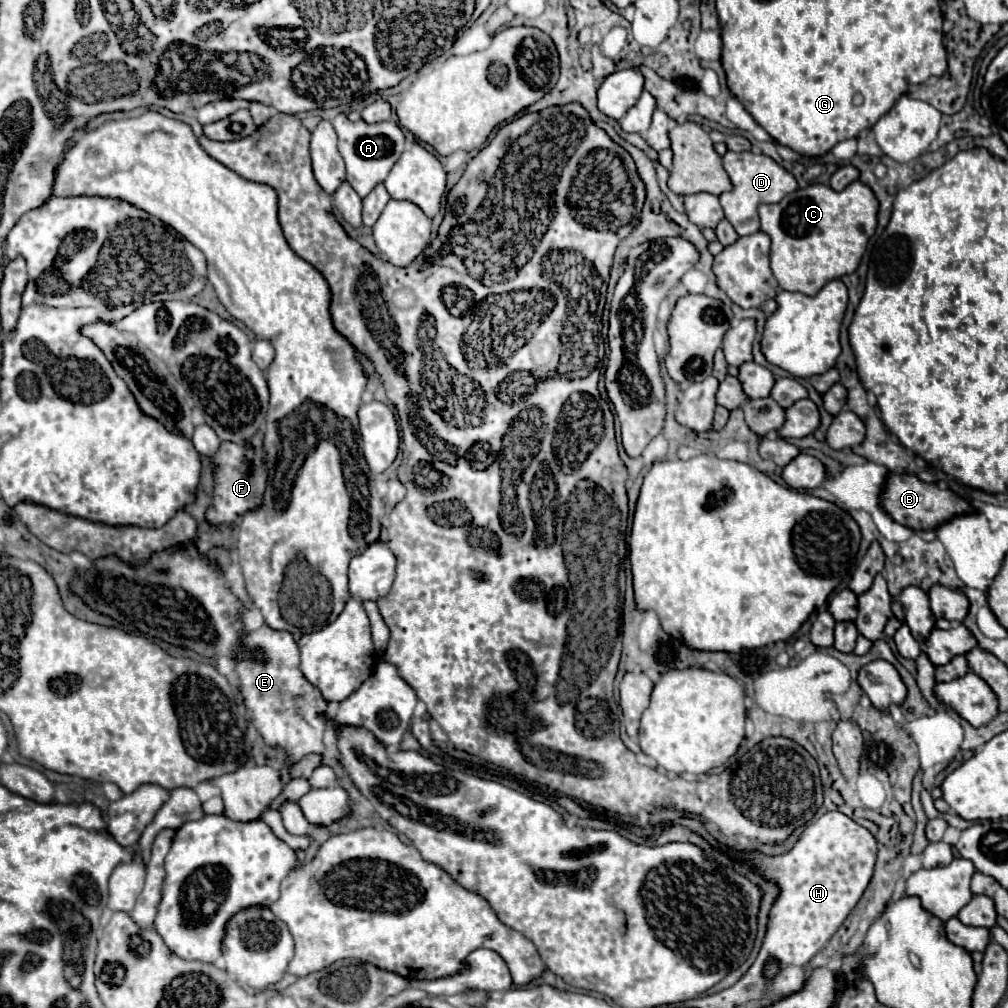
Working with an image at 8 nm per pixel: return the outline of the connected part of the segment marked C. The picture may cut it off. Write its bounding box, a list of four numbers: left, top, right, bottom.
[758,180,878,296]

